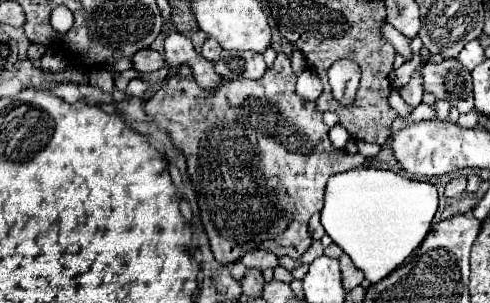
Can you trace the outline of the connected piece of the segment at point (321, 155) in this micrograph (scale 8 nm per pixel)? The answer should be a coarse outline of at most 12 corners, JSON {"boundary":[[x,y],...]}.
{"boundary":[[285,53],[145,103],[187,157],[221,265],[299,259],[335,149]]}

